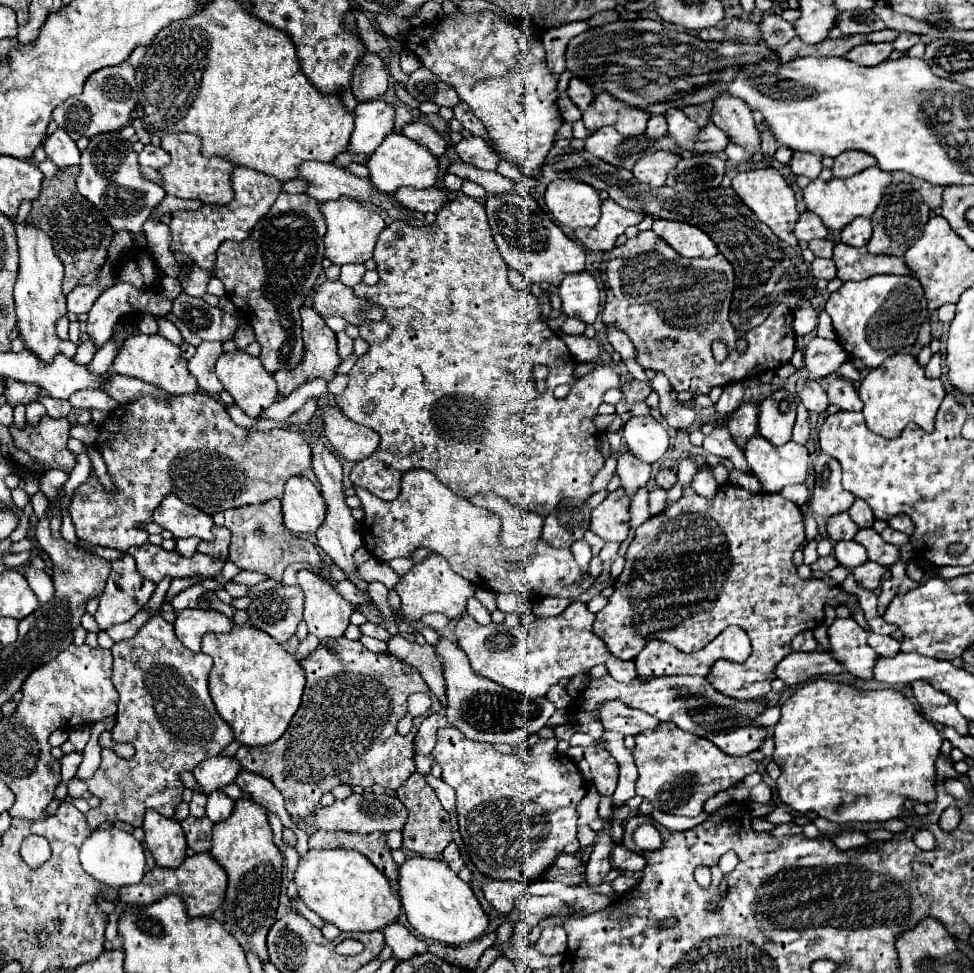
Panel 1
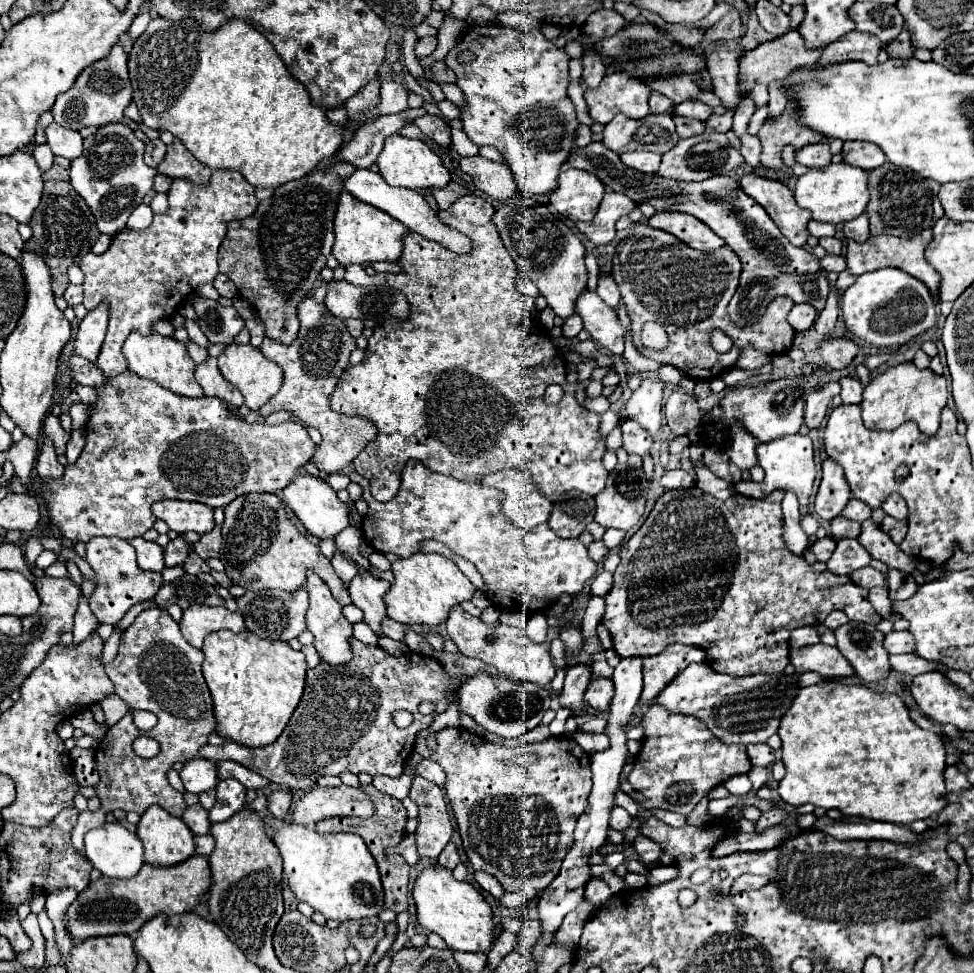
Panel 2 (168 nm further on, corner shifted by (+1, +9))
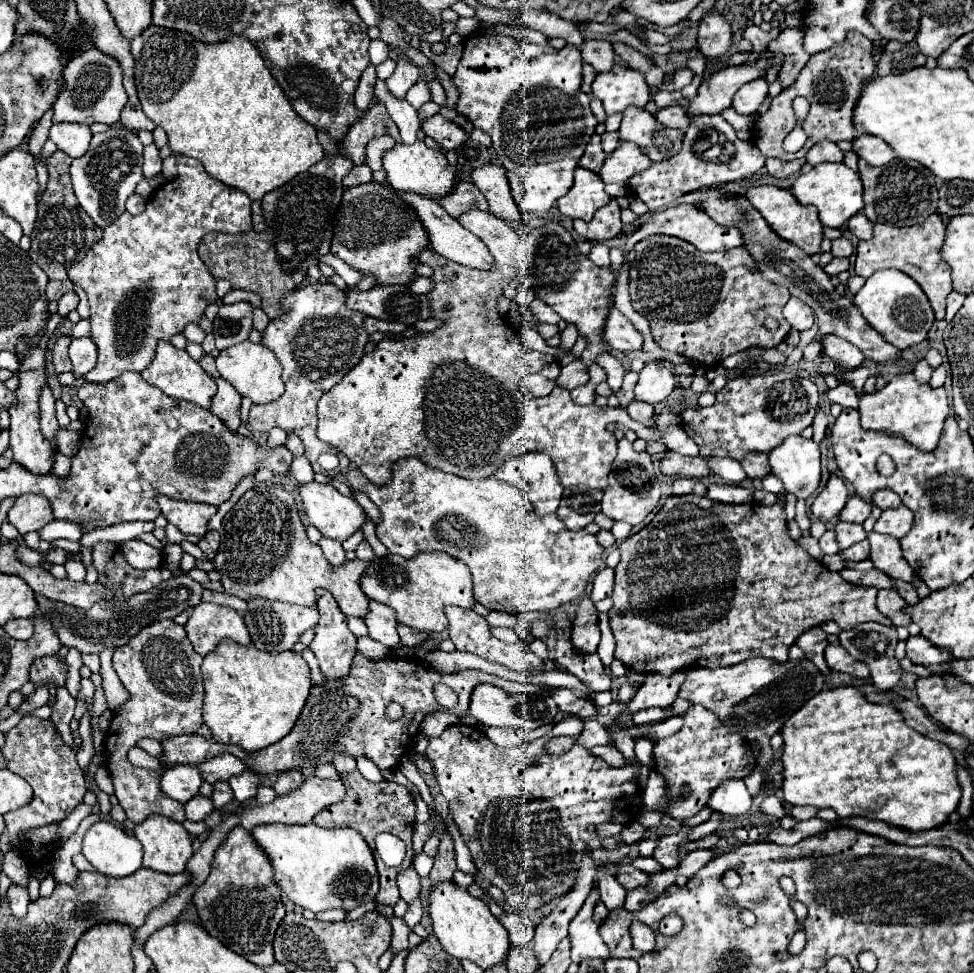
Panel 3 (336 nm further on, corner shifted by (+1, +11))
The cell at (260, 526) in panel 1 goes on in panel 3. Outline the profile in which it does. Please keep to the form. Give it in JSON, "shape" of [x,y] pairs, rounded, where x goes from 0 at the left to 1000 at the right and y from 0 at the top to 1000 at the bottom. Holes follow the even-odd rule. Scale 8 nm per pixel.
{"shape":[[[265,497],[263,502],[255,504],[244,514],[244,518],[230,530],[226,551],[228,551],[228,557],[226,557],[226,565],[220,573],[220,584],[226,588],[226,598],[228,598],[230,610],[244,613],[253,619],[261,617],[261,615],[271,615],[271,617],[287,617],[287,619],[320,625],[322,606],[335,604],[345,615],[349,627],[355,633],[374,635],[378,631],[378,615],[374,613],[374,608],[370,608],[370,600],[368,600],[368,594],[372,592],[378,578],[361,576],[361,578],[353,578],[351,582],[341,582],[333,573],[333,567],[329,565],[329,561],[320,559],[316,555],[312,539],[306,528],[304,512],[302,512],[302,508],[294,506],[292,502],[277,499],[277,497]]]}

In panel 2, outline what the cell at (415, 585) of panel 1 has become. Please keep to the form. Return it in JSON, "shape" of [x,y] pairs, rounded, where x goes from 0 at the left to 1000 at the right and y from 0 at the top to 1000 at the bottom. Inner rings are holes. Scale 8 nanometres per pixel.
{"shape":[[[423,569],[417,576],[407,576],[402,580],[402,588],[405,600],[396,610],[396,625],[398,635],[413,641],[448,643],[460,635],[464,623],[483,617],[489,606],[476,588],[454,569]]]}

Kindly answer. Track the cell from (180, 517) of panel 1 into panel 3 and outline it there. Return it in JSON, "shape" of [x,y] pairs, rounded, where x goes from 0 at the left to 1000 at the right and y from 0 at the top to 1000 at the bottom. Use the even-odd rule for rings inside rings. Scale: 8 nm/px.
{"shape":[[[172,510],[160,512],[164,518],[164,526],[177,536],[187,549],[201,549],[209,551],[214,534],[222,528],[220,520],[214,518],[201,518],[201,516],[187,516],[177,514]]]}

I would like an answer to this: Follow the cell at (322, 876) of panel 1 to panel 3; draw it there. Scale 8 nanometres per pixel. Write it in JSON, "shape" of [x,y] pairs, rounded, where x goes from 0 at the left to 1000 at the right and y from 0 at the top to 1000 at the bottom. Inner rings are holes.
{"shape":[[[267,847],[259,853],[261,865],[271,872],[279,892],[281,892],[281,906],[294,917],[296,925],[308,933],[316,933],[320,937],[331,937],[337,933],[351,933],[361,935],[374,927],[386,923],[388,917],[388,896],[384,888],[382,874],[378,872],[376,863],[363,851],[329,851],[324,847],[314,849],[296,849],[296,847]]]}

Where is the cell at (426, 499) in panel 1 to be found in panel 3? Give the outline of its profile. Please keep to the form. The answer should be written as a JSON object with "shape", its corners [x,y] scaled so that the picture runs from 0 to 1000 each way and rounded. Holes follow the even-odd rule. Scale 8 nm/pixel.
{"shape":[[[413,471],[405,475],[402,493],[394,499],[382,497],[368,481],[357,483],[355,493],[363,506],[374,506],[390,522],[392,534],[386,541],[386,551],[402,569],[425,573],[431,567],[458,567],[468,576],[474,576],[485,590],[487,617],[501,627],[538,631],[573,625],[593,617],[600,610],[606,592],[618,582],[620,563],[610,549],[604,549],[602,545],[585,547],[571,528],[552,530],[542,516],[542,510],[507,489],[499,493],[478,493],[446,483],[429,471]]]}

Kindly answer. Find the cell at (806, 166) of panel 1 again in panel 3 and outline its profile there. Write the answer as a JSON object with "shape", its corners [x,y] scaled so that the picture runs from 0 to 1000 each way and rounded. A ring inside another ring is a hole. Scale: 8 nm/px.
{"shape":[[[844,144],[842,148],[836,148],[832,152],[832,156],[828,158],[830,169],[838,171],[844,166],[864,166],[867,164],[867,156],[852,144]]]}

